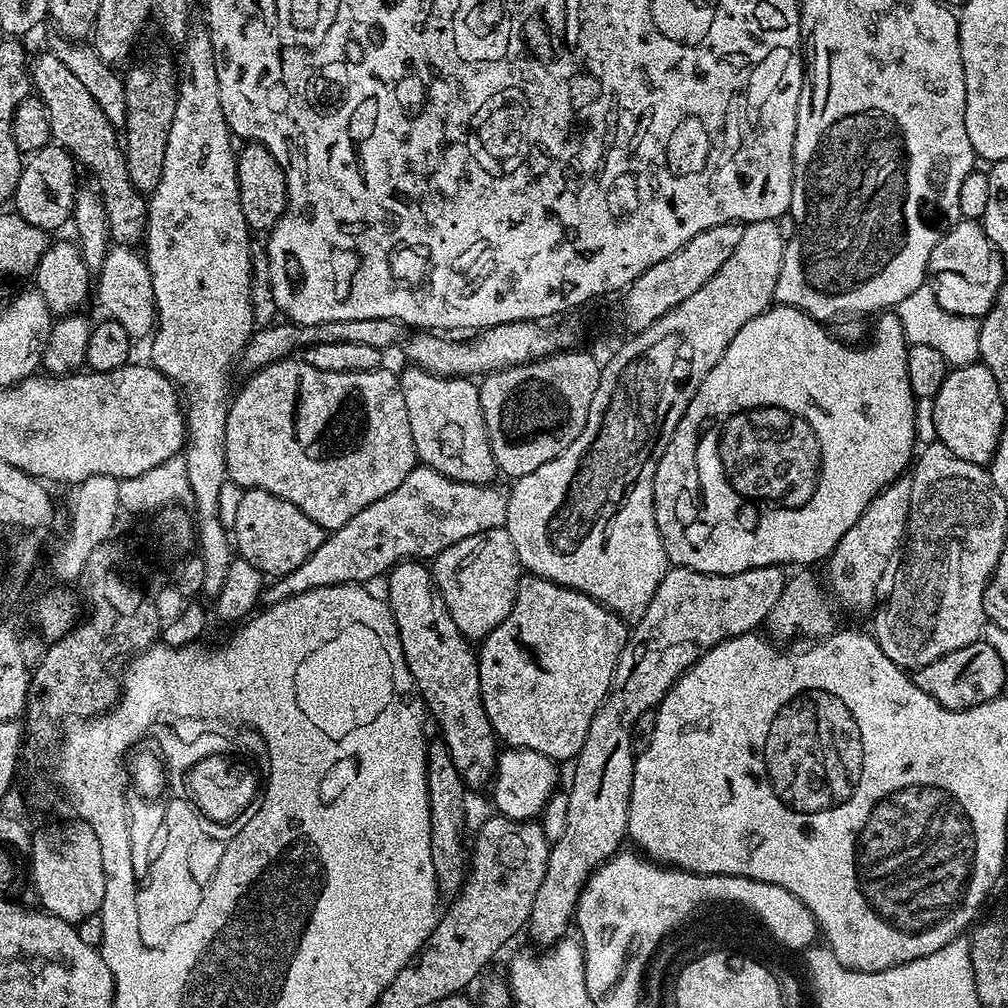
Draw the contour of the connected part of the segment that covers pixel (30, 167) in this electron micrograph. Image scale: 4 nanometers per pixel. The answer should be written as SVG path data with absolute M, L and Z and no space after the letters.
M49 142L38 151L31 153L23 161L18 186L12 193L11 203L14 210L32 226L38 226L49 234L55 233L55 228L66 225L72 219L72 210L76 205L76 168L77 161L60 144Z

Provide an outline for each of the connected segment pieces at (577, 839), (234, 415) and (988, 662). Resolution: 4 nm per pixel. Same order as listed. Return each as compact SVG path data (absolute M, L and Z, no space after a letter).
M762 566L754 570L742 570L738 574L706 574L689 568L669 567L658 590L654 590L654 598L650 598L650 606L646 606L646 614L642 614L642 618L635 621L634 627L628 633L628 640L614 670L610 690L602 706L598 706L590 722L590 730L586 730L586 742L582 742L582 750L574 758L576 769L572 772L572 789L568 792L568 809L564 812L564 829L557 840L555 837L551 841L546 878L542 878L542 886L538 886L534 910L530 910L526 929L527 935L532 935L538 943L544 944L540 946L551 946L557 940L565 939L567 932L564 931L573 923L576 904L580 901L588 877L605 860L621 851L623 844L620 843L625 843L628 834L630 790L636 765L636 756L632 751L632 727L638 714L655 709L665 694L672 689L676 679L711 648L718 646L723 640L744 636L747 632L759 629L782 595L786 581L784 572L785 569L780 566Z
M289 358L268 364L264 368L257 368L252 376L240 388L240 393L231 397L226 418L226 470L227 479L243 490L261 488L302 510L316 523L319 528L335 530L346 526L354 514L366 510L370 502L378 502L378 498L386 498L390 490L395 490L410 474L412 468L417 467L418 461L414 450L414 434L410 434L410 414L406 406L406 398L402 398L399 375L394 371L387 372L387 367L381 366L365 372L331 372L318 370L310 366L303 358Z
M981 638L975 640L970 646L962 646L962 650L954 650L954 654L946 654L942 658L938 658L938 662L930 662L930 666L915 669L911 673L911 677L918 686L918 690L930 694L930 698L934 698L934 702L938 702L950 710L966 710L974 706L982 706L1001 695L1005 691L1004 672L1006 672L1006 665L1002 662L1002 658L998 658L998 652L994 650L994 646L990 646L987 639Z

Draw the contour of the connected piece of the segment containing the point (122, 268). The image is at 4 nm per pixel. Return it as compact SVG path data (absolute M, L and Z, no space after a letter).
M113 245L103 260L102 266L98 269L98 286L95 285L98 292L99 302L106 307L105 312L111 319L116 320L129 337L133 340L139 338L147 339L156 326L156 303L154 302L154 286L150 282L150 272L147 261L143 255L129 245Z

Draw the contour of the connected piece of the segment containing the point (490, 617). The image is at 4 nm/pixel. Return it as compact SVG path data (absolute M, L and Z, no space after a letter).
M495 528L482 534L474 534L470 538L462 538L462 542L454 542L454 546L446 546L434 557L430 564L432 577L446 602L446 610L450 610L450 618L454 618L454 626L462 630L462 634L470 642L482 642L510 614L514 606L516 591L520 585L522 569L520 559L514 550L514 542L510 542L507 528Z

